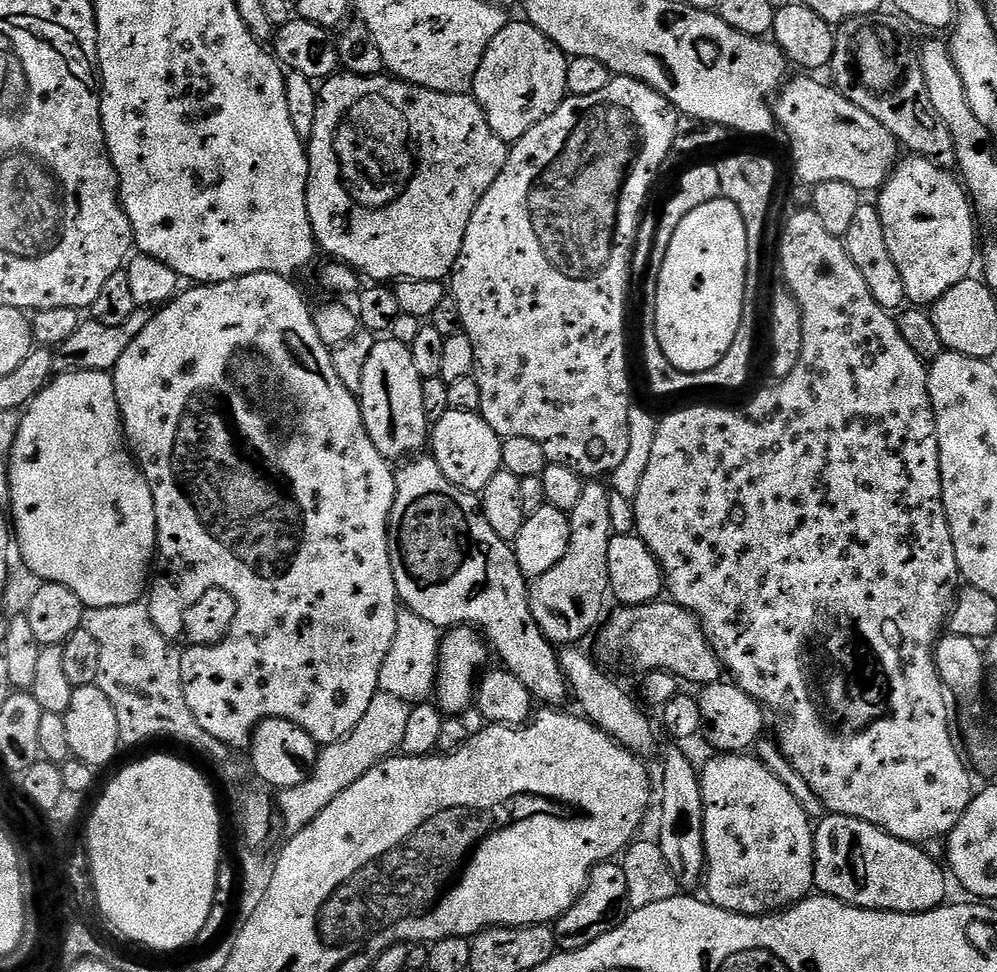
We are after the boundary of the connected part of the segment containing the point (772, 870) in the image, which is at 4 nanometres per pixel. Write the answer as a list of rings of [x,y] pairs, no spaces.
[[[716,754],[713,760],[703,769],[699,769],[700,789],[702,790],[702,806],[704,807],[704,878],[702,881],[703,891],[709,904],[715,908],[721,908],[727,912],[733,912],[739,916],[767,916],[773,912],[790,908],[794,904],[799,904],[813,891],[816,879],[814,878],[814,858],[816,857],[816,841],[814,839],[814,824],[808,819],[806,810],[802,810],[802,805],[798,803],[794,794],[762,766],[762,762],[752,754]]]

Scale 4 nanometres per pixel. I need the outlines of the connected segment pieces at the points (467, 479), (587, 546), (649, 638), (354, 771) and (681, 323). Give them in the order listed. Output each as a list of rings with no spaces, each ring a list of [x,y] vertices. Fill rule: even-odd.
[[[450,410],[431,425],[430,455],[438,462],[444,477],[454,482],[454,486],[465,492],[480,494],[490,478],[502,471],[502,438],[480,417],[479,412]]]
[[[600,482],[585,483],[582,490],[582,498],[574,506],[574,510],[568,513],[568,521],[570,522],[570,546],[566,546],[566,555],[562,558],[562,562],[558,562],[558,566],[554,566],[554,570],[546,570],[546,574],[542,574],[534,581],[531,581],[528,590],[528,601],[530,602],[530,614],[534,614],[534,622],[538,622],[538,630],[542,630],[542,634],[553,644],[553,646],[576,646],[584,640],[588,635],[593,635],[594,629],[601,623],[604,612],[604,599],[609,599],[610,591],[608,584],[607,558],[609,555],[610,540],[614,535],[612,523],[610,522],[610,492],[607,487],[604,488]]]
[[[671,602],[620,606],[616,609],[618,610],[612,617],[609,615],[599,625],[598,635],[595,637],[601,661],[629,660],[636,668],[645,668],[648,672],[669,672],[688,684],[696,684],[695,686],[721,683],[720,659],[704,637],[700,621],[692,613]]]
[[[382,691],[377,692],[370,702],[370,710],[362,714],[362,722],[358,722],[348,736],[319,749],[316,765],[312,767],[306,782],[279,793],[278,816],[284,819],[287,831],[293,833],[303,830],[310,822],[314,822],[314,818],[318,818],[318,814],[322,814],[322,810],[326,810],[326,806],[330,806],[330,802],[334,802],[334,798],[338,798],[338,794],[342,794],[342,790],[350,790],[350,786],[354,786],[362,774],[393,755],[406,735],[409,718],[410,706],[406,701]]]
[[[723,198],[698,206],[678,222],[674,238],[670,238],[670,250],[666,250],[666,262],[658,274],[656,332],[662,352],[678,368],[686,372],[711,373],[720,363],[742,320],[743,294],[746,291],[747,264],[750,247],[746,238],[746,222],[738,214],[738,206]]]

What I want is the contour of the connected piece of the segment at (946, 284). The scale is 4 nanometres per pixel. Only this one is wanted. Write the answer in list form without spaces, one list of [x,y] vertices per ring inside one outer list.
[[[908,154],[905,157],[879,189],[878,207],[890,258],[894,258],[894,266],[898,266],[906,285],[907,303],[931,306],[950,286],[958,286],[958,282],[973,275],[972,263],[978,260],[978,220],[964,185],[949,169],[938,167],[925,156]]]

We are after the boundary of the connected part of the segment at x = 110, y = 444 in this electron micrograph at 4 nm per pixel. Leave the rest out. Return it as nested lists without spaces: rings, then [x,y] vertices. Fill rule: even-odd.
[[[61,372],[49,380],[48,385],[33,398],[21,415],[18,438],[14,438],[14,446],[11,452],[7,453],[7,457],[12,491],[10,520],[14,525],[14,544],[15,547],[16,544],[20,547],[20,556],[24,559],[25,566],[37,576],[37,581],[66,586],[66,590],[74,590],[74,594],[78,594],[85,608],[126,606],[137,603],[149,587],[150,573],[153,571],[154,557],[157,555],[154,494],[150,490],[150,482],[146,482],[144,471],[136,463],[126,443],[124,423],[120,420],[120,407],[116,401],[111,375],[106,372]]]

